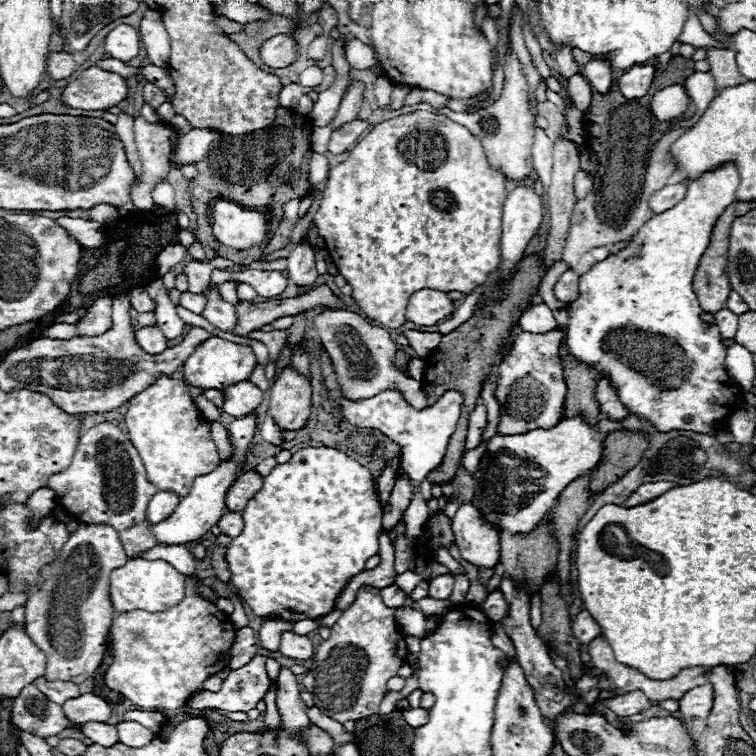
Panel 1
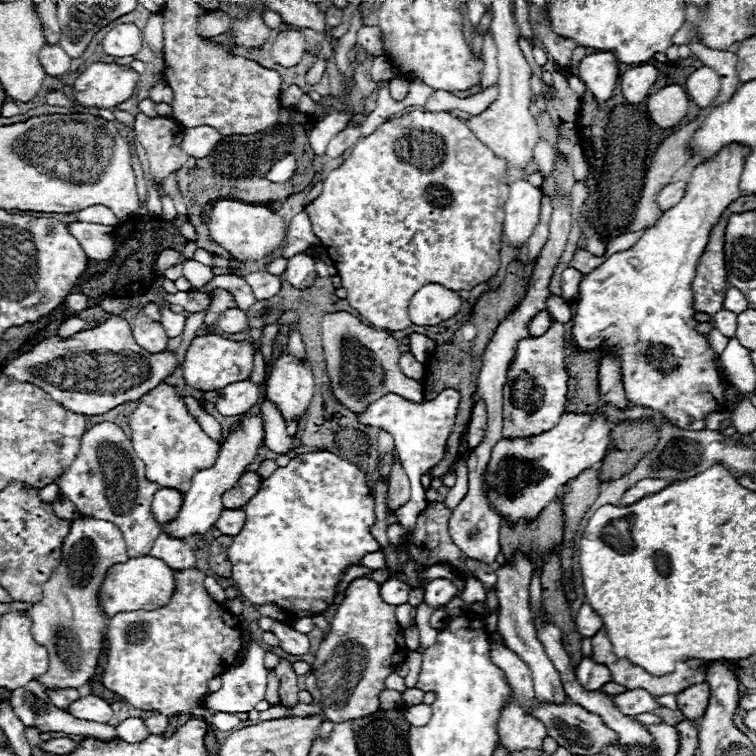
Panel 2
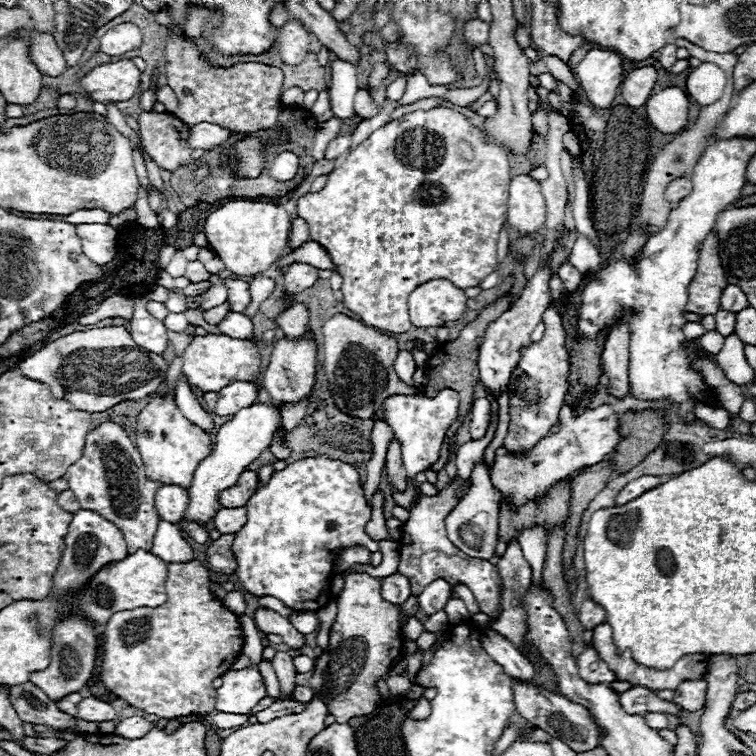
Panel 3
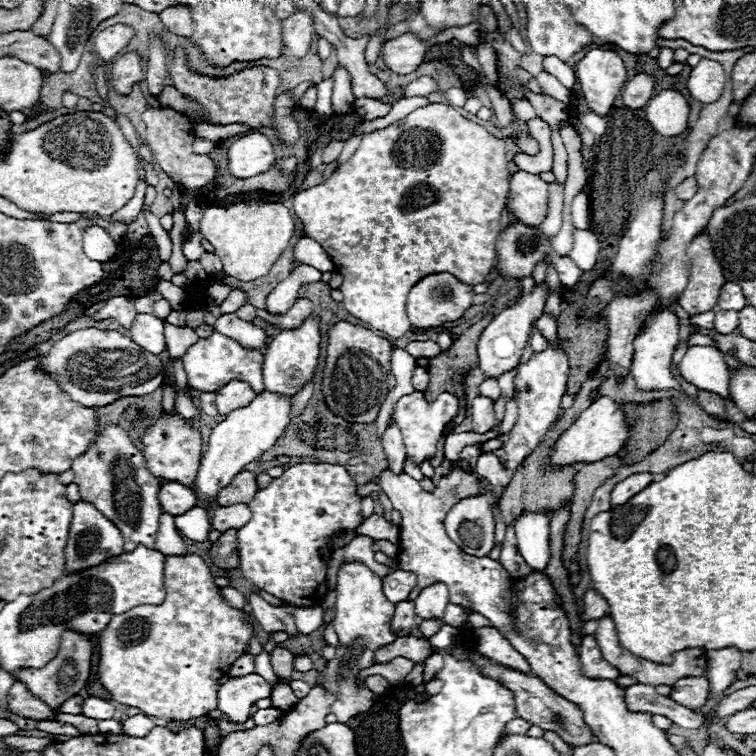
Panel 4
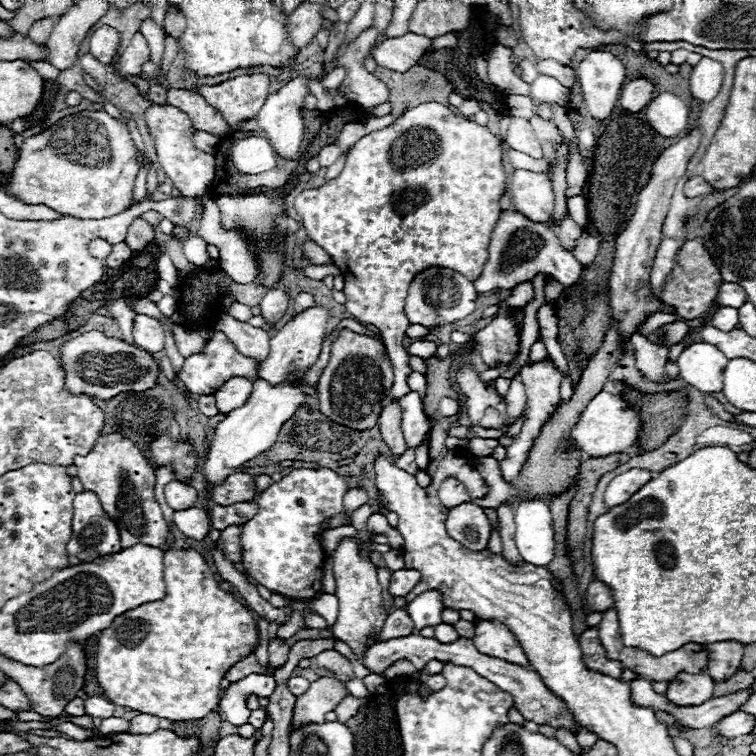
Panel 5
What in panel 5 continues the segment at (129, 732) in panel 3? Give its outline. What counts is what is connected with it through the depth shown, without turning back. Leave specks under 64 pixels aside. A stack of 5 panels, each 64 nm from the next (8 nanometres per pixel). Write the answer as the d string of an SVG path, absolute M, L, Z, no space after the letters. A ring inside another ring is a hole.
M140 714L134 720L130 720L130 730L132 734L150 734L160 728L160 718L152 714Z

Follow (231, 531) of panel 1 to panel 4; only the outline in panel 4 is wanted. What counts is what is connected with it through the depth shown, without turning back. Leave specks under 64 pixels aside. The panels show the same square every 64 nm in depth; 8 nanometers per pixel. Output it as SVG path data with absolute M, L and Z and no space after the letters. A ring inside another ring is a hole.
M238 504L238 506L216 506L210 518L210 524L214 530L224 532L228 528L242 528L250 520L250 508L248 504Z

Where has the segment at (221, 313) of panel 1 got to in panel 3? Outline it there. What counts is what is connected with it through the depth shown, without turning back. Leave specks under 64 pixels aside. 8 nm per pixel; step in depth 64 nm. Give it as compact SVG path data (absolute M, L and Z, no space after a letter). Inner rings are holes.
M228 312L224 320L218 324L222 334L238 340L254 340L254 324L250 318L242 316L240 312Z

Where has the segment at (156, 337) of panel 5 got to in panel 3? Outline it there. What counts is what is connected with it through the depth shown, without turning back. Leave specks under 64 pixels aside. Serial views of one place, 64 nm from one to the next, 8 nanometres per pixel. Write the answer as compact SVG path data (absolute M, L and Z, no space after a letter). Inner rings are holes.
M146 298L134 300L136 302L136 312L130 322L130 336L134 342L154 354L162 354L168 346L168 336L166 336L166 326L162 320L156 320L152 314L146 312Z

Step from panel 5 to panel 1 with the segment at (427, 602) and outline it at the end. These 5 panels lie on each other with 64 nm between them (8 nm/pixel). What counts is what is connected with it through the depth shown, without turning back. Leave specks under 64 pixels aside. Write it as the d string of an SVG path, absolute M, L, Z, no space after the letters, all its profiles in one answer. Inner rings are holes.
M444 574L444 576L438 576L430 582L430 588L428 588L428 596L434 598L434 600L448 600L450 594L452 594L452 584L454 584L454 576L452 574Z

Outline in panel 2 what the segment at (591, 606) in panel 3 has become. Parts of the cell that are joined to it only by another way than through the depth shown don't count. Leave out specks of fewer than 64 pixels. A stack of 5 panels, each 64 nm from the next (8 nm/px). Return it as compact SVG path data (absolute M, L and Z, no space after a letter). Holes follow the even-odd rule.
M584 604L576 616L576 628L578 628L582 638L594 636L602 628L602 618L588 604Z

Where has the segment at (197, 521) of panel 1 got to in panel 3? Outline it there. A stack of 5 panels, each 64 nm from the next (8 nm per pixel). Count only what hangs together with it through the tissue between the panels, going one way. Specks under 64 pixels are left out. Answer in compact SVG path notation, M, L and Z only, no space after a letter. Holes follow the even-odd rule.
M254 402L250 408L242 408L234 416L230 416L230 420L214 432L214 450L210 452L210 458L204 458L194 472L194 480L188 490L190 504L184 512L184 518L198 520L202 524L208 524L212 520L212 516L222 508L220 492L236 484L238 476L246 470L246 466L252 464L270 446L274 434L282 428L282 408L284 404L278 402Z

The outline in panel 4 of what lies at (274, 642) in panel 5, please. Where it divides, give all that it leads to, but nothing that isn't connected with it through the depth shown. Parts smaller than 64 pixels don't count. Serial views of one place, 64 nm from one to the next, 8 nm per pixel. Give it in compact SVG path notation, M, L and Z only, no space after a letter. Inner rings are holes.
M274 648L270 652L270 662L272 662L272 668L278 676L286 678L288 682L292 680L292 672L294 672L294 666L292 666L292 652L286 650L286 648Z

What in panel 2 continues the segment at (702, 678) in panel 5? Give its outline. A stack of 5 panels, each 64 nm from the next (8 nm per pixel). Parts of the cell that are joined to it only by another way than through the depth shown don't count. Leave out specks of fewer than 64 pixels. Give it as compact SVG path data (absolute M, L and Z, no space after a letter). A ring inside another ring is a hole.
M702 682L702 684L694 684L694 686L688 686L686 690L682 690L676 696L676 702L678 702L678 708L688 718L702 718L706 706L708 706L708 696L710 696L710 688L706 682Z

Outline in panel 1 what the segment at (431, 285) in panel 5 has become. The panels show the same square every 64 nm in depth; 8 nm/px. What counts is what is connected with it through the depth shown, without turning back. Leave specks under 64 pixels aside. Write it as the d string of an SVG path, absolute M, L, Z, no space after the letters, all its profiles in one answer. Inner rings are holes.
M422 288L414 292L406 306L406 320L418 326L434 326L454 312L454 300L446 292Z

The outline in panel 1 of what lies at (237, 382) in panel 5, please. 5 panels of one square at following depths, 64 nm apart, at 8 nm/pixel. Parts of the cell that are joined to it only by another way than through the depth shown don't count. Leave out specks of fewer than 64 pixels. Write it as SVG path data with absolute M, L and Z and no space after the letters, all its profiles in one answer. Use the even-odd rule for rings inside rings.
M248 380L232 384L224 390L222 412L230 414L230 416L236 416L236 418L246 416L262 402L262 398L264 398L264 392Z

